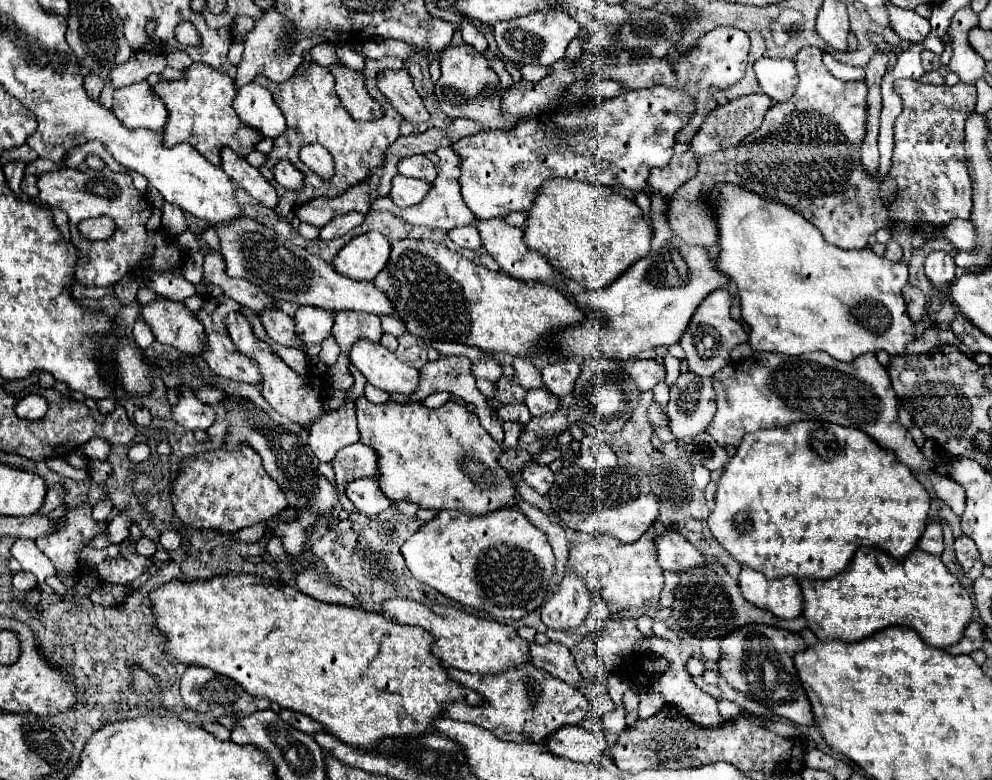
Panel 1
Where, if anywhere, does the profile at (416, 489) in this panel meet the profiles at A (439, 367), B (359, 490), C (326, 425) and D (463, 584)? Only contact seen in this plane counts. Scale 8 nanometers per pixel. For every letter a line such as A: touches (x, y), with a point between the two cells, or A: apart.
A: touches (480, 423)
B: touches (382, 490)
C: touches (356, 420)
D: touches (476, 514)

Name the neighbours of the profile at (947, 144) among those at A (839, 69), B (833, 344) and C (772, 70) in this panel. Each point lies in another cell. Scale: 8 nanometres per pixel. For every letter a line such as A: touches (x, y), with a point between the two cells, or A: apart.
A: touches (834, 74)
B: touches (780, 203)
C: touches (796, 86)

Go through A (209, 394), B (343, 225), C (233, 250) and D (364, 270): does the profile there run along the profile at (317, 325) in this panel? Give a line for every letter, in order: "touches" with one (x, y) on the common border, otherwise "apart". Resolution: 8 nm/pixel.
A: apart
B: apart
C: touches (318, 307)
D: apart

